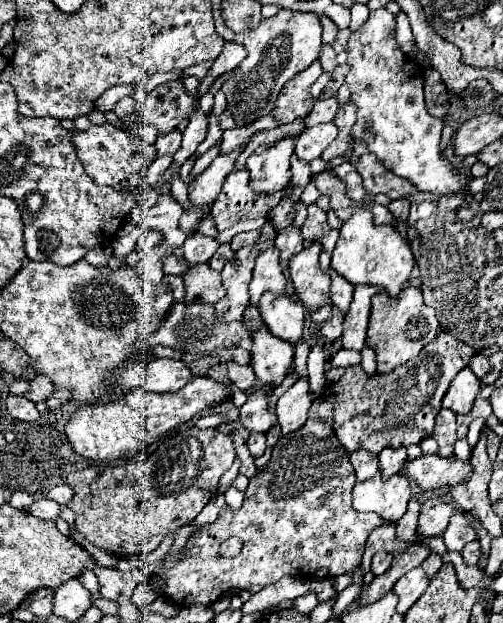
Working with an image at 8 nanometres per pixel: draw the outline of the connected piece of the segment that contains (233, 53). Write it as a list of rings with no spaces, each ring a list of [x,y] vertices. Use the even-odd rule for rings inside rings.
[[[225,43],[225,47],[223,47],[223,51],[221,51],[221,55],[213,61],[213,67],[209,69],[209,73],[201,79],[201,93],[205,93],[205,91],[209,91],[209,87],[213,85],[213,81],[215,79],[219,79],[223,73],[229,73],[229,71],[233,71],[233,69],[237,69],[239,67],[239,63],[243,61],[247,57],[247,49],[245,47],[241,47],[241,45],[237,45],[237,43]]]

